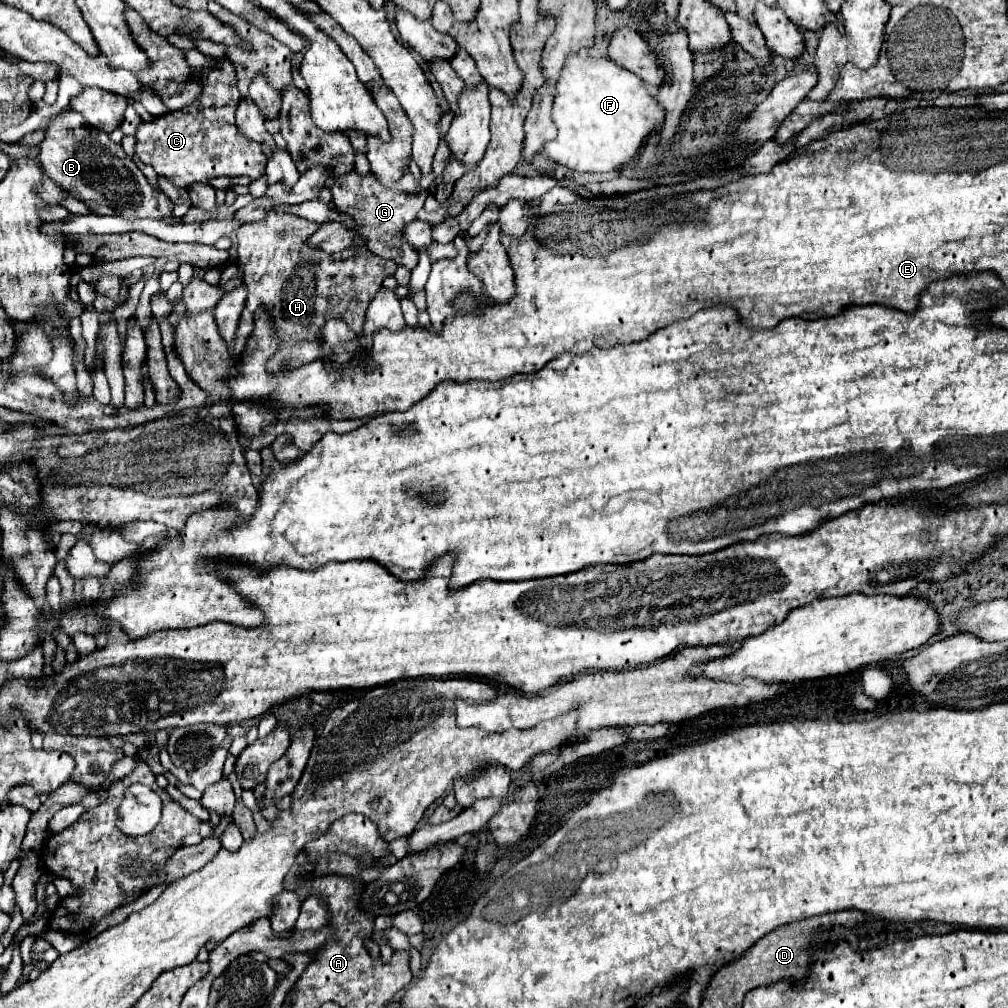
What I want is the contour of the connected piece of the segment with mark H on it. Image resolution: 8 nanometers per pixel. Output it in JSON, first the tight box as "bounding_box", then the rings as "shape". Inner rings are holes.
{"bounding_box":[233,212,395,366],"shape":[[[269,212],[259,222],[243,224],[237,230],[239,256],[237,262],[243,270],[243,286],[247,288],[245,308],[237,326],[233,354],[239,356],[253,332],[255,316],[265,312],[277,324],[277,334],[283,338],[281,354],[285,364],[299,366],[309,360],[319,360],[325,356],[321,350],[321,338],[317,332],[325,324],[327,316],[341,316],[357,336],[363,332],[365,310],[369,300],[373,300],[385,276],[395,274],[395,264],[383,260],[365,248],[353,254],[345,262],[335,262],[333,266],[303,266],[303,242],[319,228],[315,222],[307,222],[297,216],[283,216]]]}

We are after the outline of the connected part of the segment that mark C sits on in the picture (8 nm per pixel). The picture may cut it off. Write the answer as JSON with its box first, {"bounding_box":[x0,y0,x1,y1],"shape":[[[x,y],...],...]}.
{"bounding_box":[135,58,267,188],"shape":[[[227,58],[219,62],[219,70],[197,70],[203,84],[201,106],[159,116],[149,124],[143,122],[135,134],[137,156],[179,188],[187,188],[193,182],[207,182],[211,176],[249,176],[257,180],[265,174],[267,156],[263,158],[261,146],[247,140],[235,128],[235,110],[241,100],[235,68]]]}

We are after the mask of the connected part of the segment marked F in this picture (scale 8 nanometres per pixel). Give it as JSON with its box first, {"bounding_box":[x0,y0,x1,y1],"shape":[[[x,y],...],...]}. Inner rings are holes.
{"bounding_box":[543,54,665,174],"shape":[[[571,54],[557,82],[551,118],[559,134],[545,144],[543,152],[569,170],[603,174],[627,164],[643,142],[663,128],[665,108],[657,104],[639,76],[613,60]]]}

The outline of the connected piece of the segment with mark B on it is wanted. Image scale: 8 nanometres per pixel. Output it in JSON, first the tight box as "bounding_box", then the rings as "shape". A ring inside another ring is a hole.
{"bounding_box":[39,108,173,220],"shape":[[[71,108],[51,118],[51,126],[41,142],[39,160],[45,174],[61,190],[85,202],[91,214],[121,216],[129,220],[167,220],[173,212],[173,202],[147,182],[145,174],[133,164],[131,158],[127,158],[121,144],[111,142],[105,132],[85,124],[77,112],[71,112]]]}

